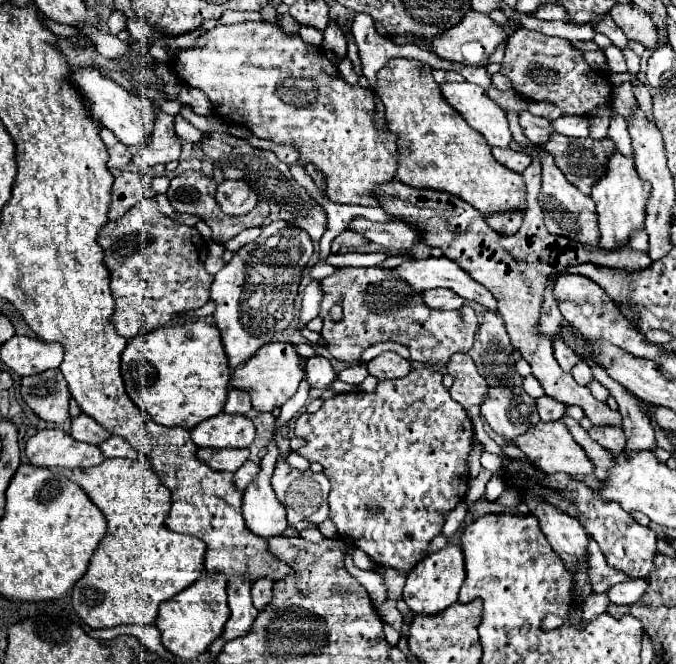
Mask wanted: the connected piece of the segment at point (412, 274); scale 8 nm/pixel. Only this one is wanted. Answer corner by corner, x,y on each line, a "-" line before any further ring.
447,257
407,261
401,267
397,267
395,273
399,273
399,277
419,293
433,287
447,287
463,299
477,301
485,309
497,311
497,301
495,297
491,297
491,291
479,285
469,273
465,273
459,265
455,265
455,261

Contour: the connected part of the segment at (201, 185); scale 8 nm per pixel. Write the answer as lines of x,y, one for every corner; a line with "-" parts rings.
183,171
181,175
177,175
175,179
171,179
171,187
167,191
167,197
173,205
173,209
177,213
191,213
191,215
197,215
199,219
203,219
211,231
213,231
213,239
217,243
225,243
229,239
233,239
235,235
239,235
243,229
249,229
249,227
261,227
269,215
269,211
261,211
261,209
253,209
251,213
247,215
239,215
239,217
231,217
227,213
223,213
215,201
215,189
217,189
217,183
213,177
205,175
203,171

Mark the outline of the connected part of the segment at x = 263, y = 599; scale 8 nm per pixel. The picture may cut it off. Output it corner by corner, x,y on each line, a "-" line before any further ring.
271,579
255,581
253,587
251,587
251,597
253,597
253,605
259,611
263,611
269,605
271,597
273,597
273,583
271,583

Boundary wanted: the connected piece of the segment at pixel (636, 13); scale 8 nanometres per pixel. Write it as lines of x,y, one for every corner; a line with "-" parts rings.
617,3
615,9
611,9
611,17
621,27
621,31
625,33
627,39
639,41
645,49
657,47
657,43
659,43
657,27
655,27
651,15
647,15
643,9
635,7
635,5

